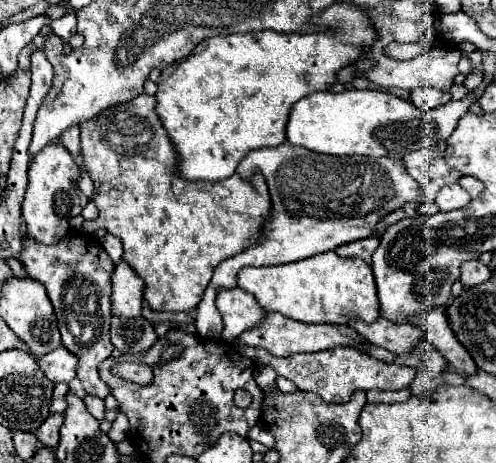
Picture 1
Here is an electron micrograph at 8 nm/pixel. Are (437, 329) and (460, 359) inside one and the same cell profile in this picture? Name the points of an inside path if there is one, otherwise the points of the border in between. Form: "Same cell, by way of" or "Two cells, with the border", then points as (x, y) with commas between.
Same cell, by way of (460, 357)

